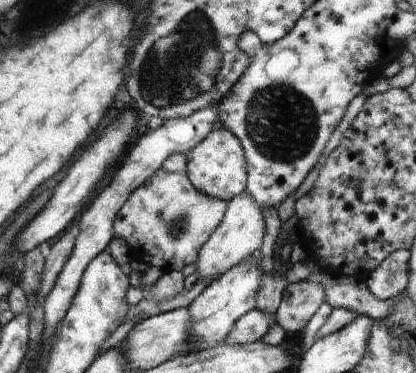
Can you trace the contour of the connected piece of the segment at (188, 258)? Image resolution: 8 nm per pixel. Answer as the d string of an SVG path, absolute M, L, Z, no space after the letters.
M158 169L141 187L138 187L120 209L113 222L113 235L122 239L129 250L142 251L142 261L148 267L155 266L164 275L182 271L186 266L196 263L202 245L218 228L224 218L227 202L221 198L209 197L201 193L189 181L188 175L182 172L168 172Z

